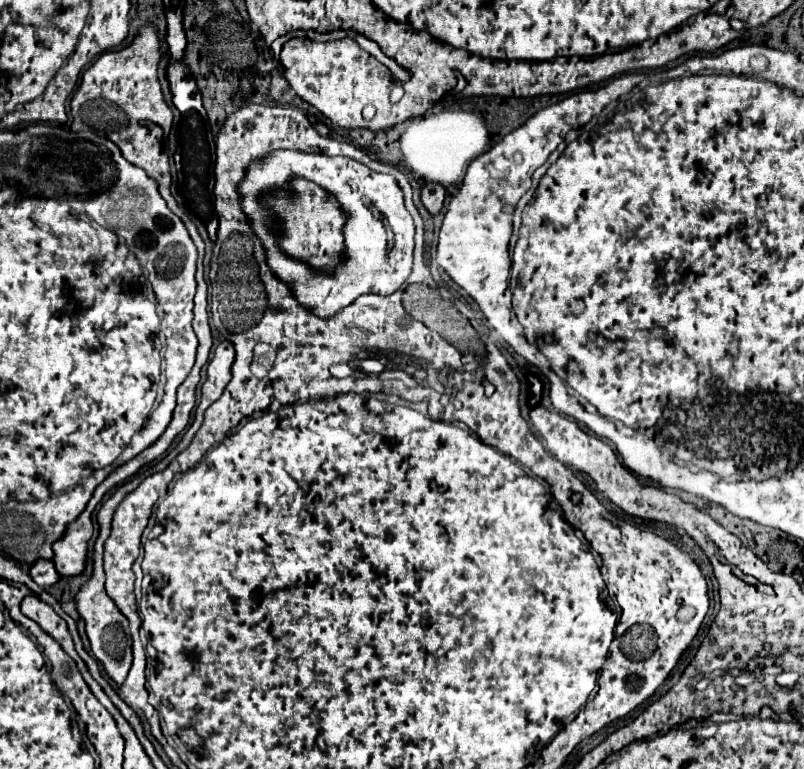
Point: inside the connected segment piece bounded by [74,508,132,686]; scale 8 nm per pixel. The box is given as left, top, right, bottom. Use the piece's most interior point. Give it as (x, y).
(107, 629)

